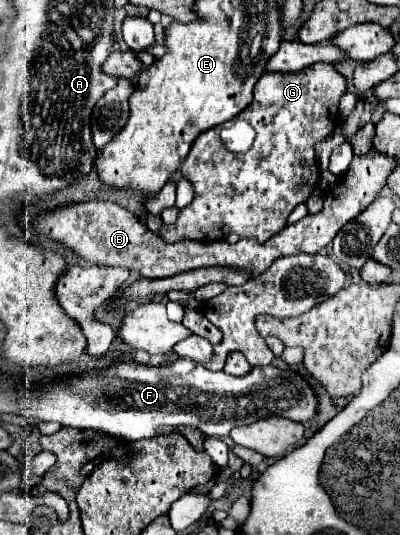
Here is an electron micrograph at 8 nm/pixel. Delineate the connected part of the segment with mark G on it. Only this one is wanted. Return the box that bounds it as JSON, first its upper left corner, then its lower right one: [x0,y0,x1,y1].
[159,62,347,244]

